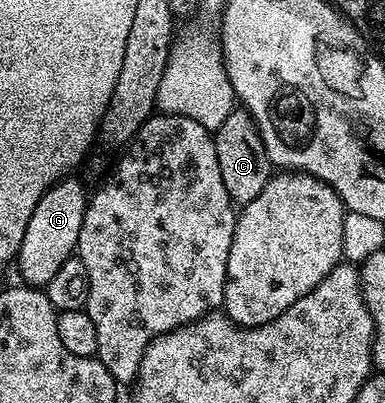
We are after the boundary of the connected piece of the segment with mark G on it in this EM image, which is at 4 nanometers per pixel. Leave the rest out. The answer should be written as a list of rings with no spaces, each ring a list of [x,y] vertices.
[[[64,176],[54,182],[37,200],[37,208],[33,208],[33,216],[29,216],[29,224],[25,228],[25,240],[21,240],[21,248],[17,255],[17,267],[24,283],[36,288],[46,288],[49,280],[61,269],[61,264],[69,260],[79,249],[81,224],[87,211],[89,190],[86,190],[75,176]]]

